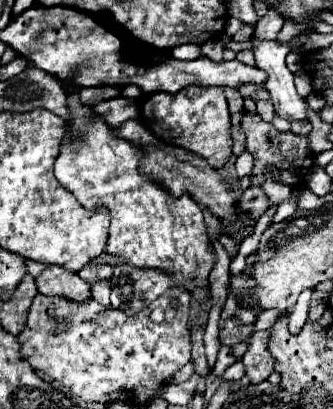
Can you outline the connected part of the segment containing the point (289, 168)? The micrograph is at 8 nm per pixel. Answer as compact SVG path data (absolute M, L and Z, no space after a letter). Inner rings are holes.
M246 112L242 116L242 130L246 132L246 152L250 152L254 156L250 184L262 186L268 178L272 178L290 188L296 188L298 184L304 186L308 168L312 170L312 166L314 166L314 152L310 148L308 136L300 136L294 132L280 132L270 122L262 120L260 114L250 114L250 112ZM272 168L278 168L278 170L272 170Z

